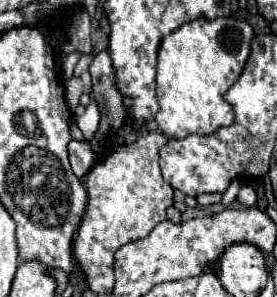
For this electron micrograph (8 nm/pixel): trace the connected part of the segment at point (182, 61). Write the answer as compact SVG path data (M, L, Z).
M219 16L213 20L197 18L193 22L183 24L175 32L167 34L167 38L163 38L159 48L159 60L157 60L159 112L155 114L155 122L167 138L185 138L189 134L207 136L219 130L221 126L231 126L231 122L235 120L235 112L231 104L225 102L225 92L237 82L239 74L243 72L243 66L251 52L253 36L255 32L249 22L237 20L233 16Z

